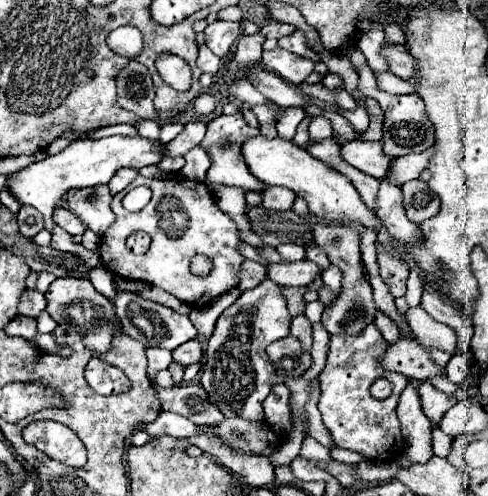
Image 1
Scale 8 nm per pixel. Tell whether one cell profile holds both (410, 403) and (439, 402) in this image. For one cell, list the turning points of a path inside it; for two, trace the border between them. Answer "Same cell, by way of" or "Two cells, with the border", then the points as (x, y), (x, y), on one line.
Two cells, with the border (417, 383), (419, 397), (422, 401), (423, 413), (425, 413), (425, 415), (433, 423)

